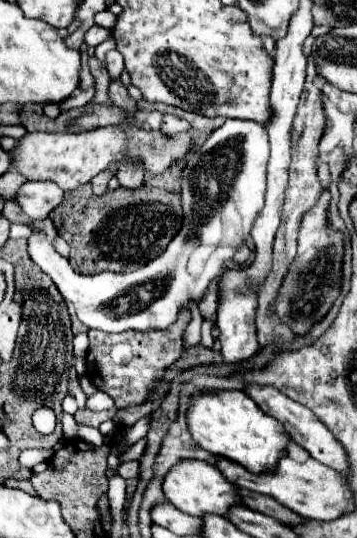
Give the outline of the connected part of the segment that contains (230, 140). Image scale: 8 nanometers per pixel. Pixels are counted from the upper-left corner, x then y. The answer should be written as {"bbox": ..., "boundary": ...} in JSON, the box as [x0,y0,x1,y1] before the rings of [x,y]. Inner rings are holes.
{"bbox":[28,119,270,333],"boundary":[[[226,119],[226,123],[206,139],[202,149],[196,151],[194,165],[188,163],[182,171],[182,229],[160,257],[132,273],[76,273],[68,259],[54,247],[58,231],[50,217],[28,223],[34,231],[28,237],[28,253],[32,261],[52,277],[66,303],[76,307],[76,315],[86,327],[106,333],[166,329],[190,303],[204,299],[210,283],[224,271],[226,263],[234,261],[240,245],[248,241],[254,219],[264,207],[268,157],[270,143],[262,123]],[[202,181],[206,181],[204,191]]]}

